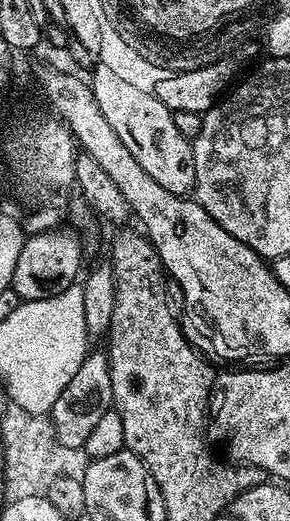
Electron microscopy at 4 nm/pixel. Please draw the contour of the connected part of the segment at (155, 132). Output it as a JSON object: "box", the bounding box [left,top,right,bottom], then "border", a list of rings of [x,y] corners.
{"box":[91,66,195,196],"border":[[[97,66],[91,79],[91,87],[95,94],[95,102],[99,102],[99,110],[103,110],[103,118],[107,118],[111,130],[119,136],[123,146],[131,150],[135,162],[163,186],[163,190],[171,190],[176,196],[189,196],[195,189],[195,158],[190,140],[179,134],[175,126],[173,112],[159,98],[151,94],[143,94],[136,86],[130,86],[111,74],[104,66]]]}

